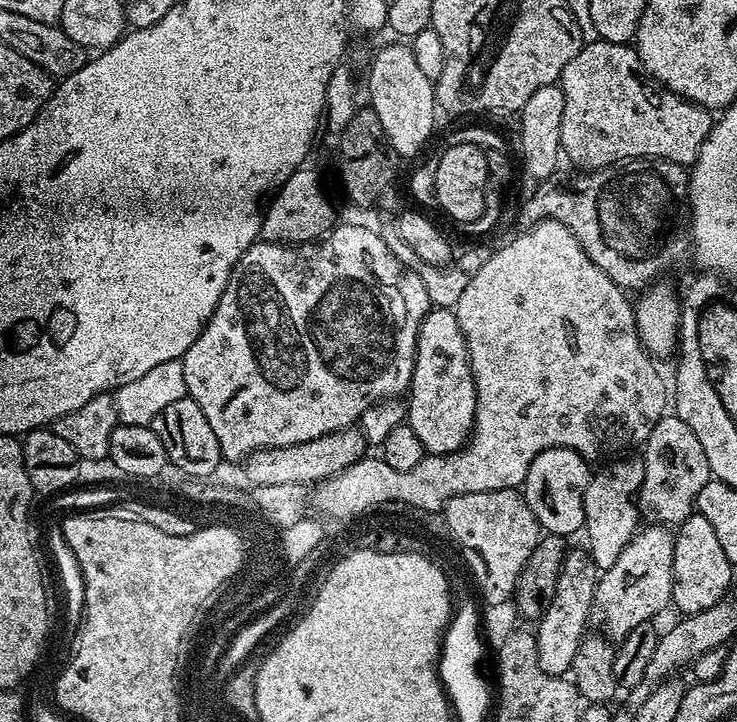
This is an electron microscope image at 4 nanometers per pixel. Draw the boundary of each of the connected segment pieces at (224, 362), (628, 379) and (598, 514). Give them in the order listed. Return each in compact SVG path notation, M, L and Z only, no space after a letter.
M344 224L341 226L333 227L332 231L328 233L327 236L311 243L311 244L274 244L271 242L257 242L249 246L245 252L240 255L240 261L232 267L232 273L228 279L228 285L224 288L223 294L220 296L220 301L218 306L212 312L212 317L209 318L207 324L204 325L204 328L200 331L200 336L197 338L194 343L190 346L190 350L184 357L182 357L184 362L184 373L186 373L186 386L188 387L188 395L192 397L194 402L198 402L198 406L202 406L202 414L206 414L206 422L210 422L210 427L214 430L214 438L218 438L218 446L222 447L223 444L226 444L226 440L232 440L232 430L236 430L236 436L240 434L240 438L244 436L244 428L238 424L238 410L230 410L230 406L236 406L234 400L250 400L250 402L256 402L256 404L264 404L264 410L270 408L272 400L280 400L280 398L274 398L272 394L290 394L290 398L294 396L294 404L298 404L300 408L300 414L304 416L302 418L302 438L304 442L310 442L314 438L319 436L325 436L331 432L340 432L344 428L351 428L357 423L360 419L360 415L363 414L370 406L374 406L378 403L379 400L385 398L396 398L401 394L407 393L411 383L412 383L412 371L414 370L414 362L416 361L416 339L420 333L420 324L423 322L424 317L428 315L430 311L430 305L428 302L428 295L426 294L426 286L422 286L422 278L418 278L415 268L408 268L403 259L399 255L395 256L391 252L389 241L383 240L379 234L379 231L373 230L372 232L368 228L363 228L360 224Z
M545 220L539 224L531 225L521 236L513 238L509 244L504 244L499 249L493 251L489 258L480 269L469 275L466 282L466 291L462 293L462 298L458 298L455 306L456 321L464 335L464 341L468 347L468 361L472 367L472 377L476 387L476 417L472 423L472 434L468 438L467 444L456 452L448 452L445 456L425 455L414 470L393 470L391 466L386 466L383 458L377 458L373 463L360 464L360 467L352 466L352 471L344 473L340 479L332 480L320 492L320 503L329 512L336 513L337 516L347 516L349 513L359 512L367 505L376 504L377 501L391 499L398 506L409 504L412 508L421 508L424 512L439 513L445 504L450 502L450 498L470 494L471 492L497 492L498 490L519 489L521 485L529 479L532 471L532 464L535 460L541 459L551 448L569 448L569 453L581 458L587 456L604 456L607 452L620 454L623 448L632 448L643 445L645 440L650 438L650 430L665 416L667 406L670 404L670 388L664 385L664 380L660 377L660 372L655 368L653 357L649 356L648 351L640 344L640 335L636 329L636 313L633 305L628 304L625 289L618 287L611 278L582 250L582 246L574 238L574 234L564 224L557 224L555 220Z
M622 456L606 465L602 470L591 475L584 492L582 516L586 518L590 555L599 567L613 564L618 554L636 534L639 527L638 497L645 477L645 464L641 457L626 458Z

